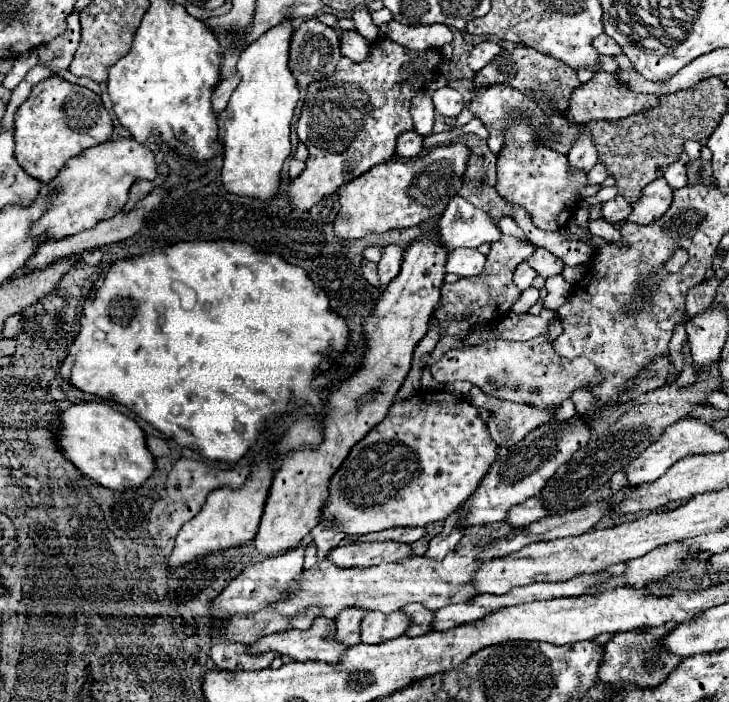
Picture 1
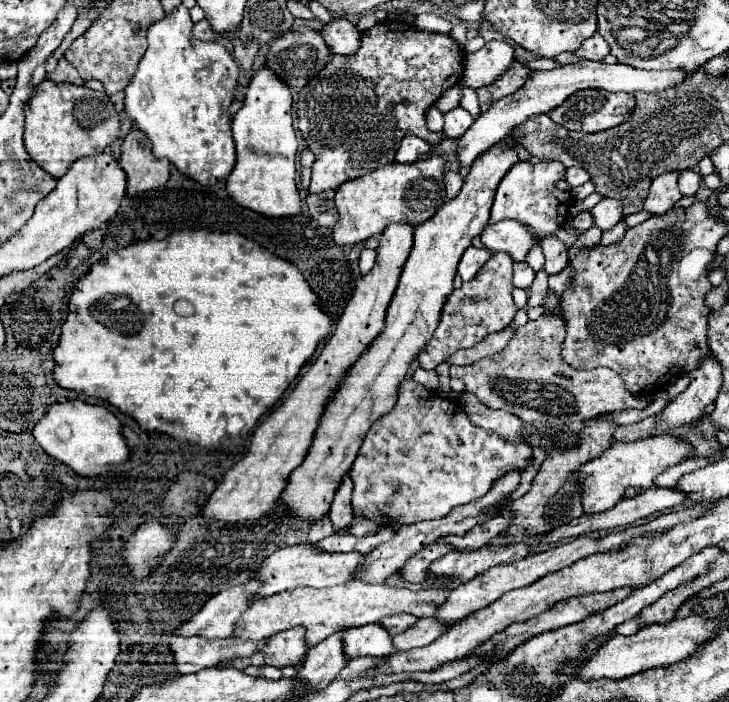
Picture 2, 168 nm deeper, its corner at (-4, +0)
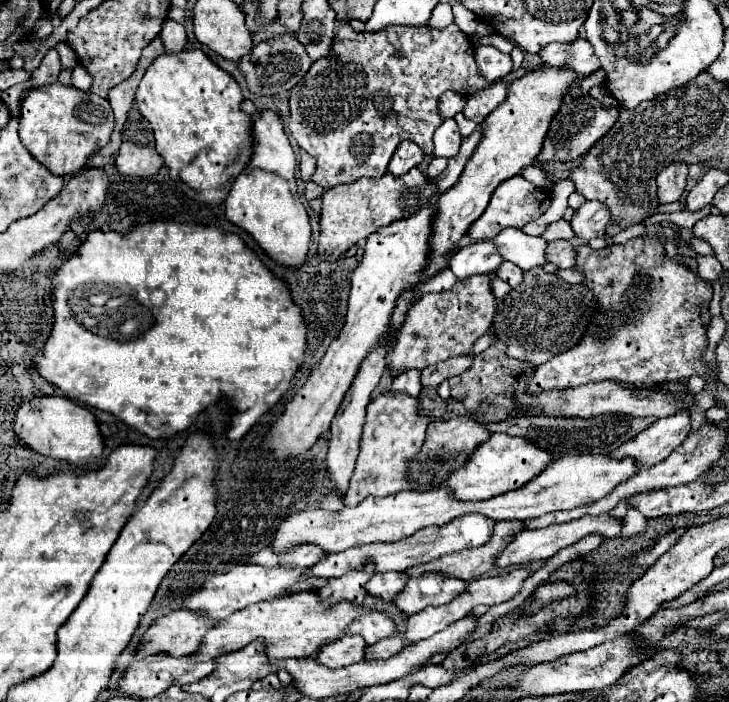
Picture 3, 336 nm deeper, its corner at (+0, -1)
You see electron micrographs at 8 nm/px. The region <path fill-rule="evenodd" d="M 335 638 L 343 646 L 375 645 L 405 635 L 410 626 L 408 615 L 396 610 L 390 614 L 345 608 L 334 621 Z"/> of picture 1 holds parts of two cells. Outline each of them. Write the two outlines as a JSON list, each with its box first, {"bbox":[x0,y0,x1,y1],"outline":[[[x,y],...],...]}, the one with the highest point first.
[{"bbox":[334,608,365,647],"outline":[[[345,608],[340,611],[334,621],[336,640],[346,647],[361,643],[360,623],[364,616],[365,611],[360,608]]]},{"bbox":[360,610,410,645],"outline":[[[396,610],[390,614],[365,611],[360,623],[361,644],[375,645],[405,635],[410,626],[408,615]]]}]

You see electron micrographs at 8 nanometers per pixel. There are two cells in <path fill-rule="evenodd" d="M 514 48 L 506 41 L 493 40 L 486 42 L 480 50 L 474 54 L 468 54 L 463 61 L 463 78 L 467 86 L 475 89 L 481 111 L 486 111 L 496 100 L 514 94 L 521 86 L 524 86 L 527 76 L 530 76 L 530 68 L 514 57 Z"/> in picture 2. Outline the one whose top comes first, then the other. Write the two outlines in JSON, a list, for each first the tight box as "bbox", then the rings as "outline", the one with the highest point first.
[{"bbox":[463,40,514,89],"outline":[[[493,40],[474,54],[469,53],[463,61],[467,86],[477,89],[494,82],[514,62],[514,50],[506,41]]]},{"bbox":[475,59,530,111],"outline":[[[515,59],[509,68],[494,82],[475,89],[480,110],[486,111],[496,100],[500,100],[500,98],[504,98],[509,94],[514,94],[521,86],[524,86],[527,76],[530,76],[530,74],[530,68]]]}]

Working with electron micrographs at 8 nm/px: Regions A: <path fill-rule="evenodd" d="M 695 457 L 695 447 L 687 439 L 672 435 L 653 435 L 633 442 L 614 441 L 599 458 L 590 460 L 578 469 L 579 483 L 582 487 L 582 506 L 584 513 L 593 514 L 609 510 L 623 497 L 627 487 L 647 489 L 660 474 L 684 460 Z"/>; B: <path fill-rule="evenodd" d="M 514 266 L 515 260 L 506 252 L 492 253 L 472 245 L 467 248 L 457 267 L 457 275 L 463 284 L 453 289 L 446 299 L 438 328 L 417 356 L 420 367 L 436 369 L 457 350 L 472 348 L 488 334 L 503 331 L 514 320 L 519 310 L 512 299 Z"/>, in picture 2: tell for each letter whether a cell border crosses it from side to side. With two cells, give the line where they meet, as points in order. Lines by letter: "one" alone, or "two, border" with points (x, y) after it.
A: one
B: two, border (493, 253), (469, 280), (463, 281)

